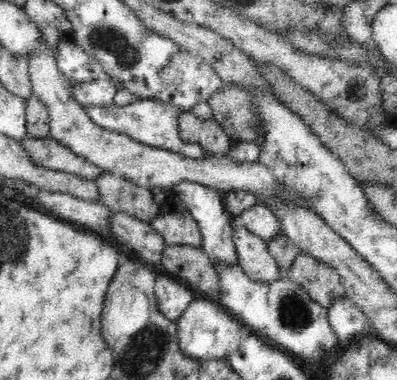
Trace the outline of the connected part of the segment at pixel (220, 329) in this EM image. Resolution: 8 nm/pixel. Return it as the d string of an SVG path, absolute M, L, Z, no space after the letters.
M194 300L176 320L178 348L185 354L185 346L191 342L193 330L209 330L215 342L209 350L210 359L227 358L233 348L244 337L241 336L243 324L230 315L221 304L211 304L209 300Z

